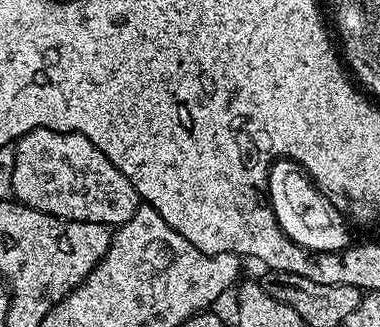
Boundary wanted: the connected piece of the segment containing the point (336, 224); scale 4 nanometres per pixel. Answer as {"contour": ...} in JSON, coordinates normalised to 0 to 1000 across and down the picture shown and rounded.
{"contour":[[[737,483],[716,498],[703,599],[739,700],[792,758],[816,771],[892,771],[921,752],[926,725],[908,657],[826,572],[824,554],[774,489]]]}

